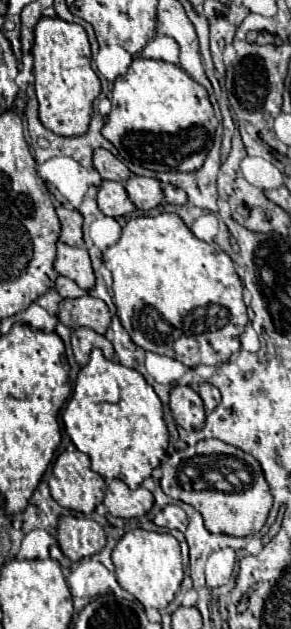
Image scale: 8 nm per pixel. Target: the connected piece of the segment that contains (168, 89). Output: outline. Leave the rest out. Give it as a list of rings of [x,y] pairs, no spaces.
[[[135,56],[127,74],[119,76],[113,84],[111,106],[113,108],[103,126],[103,136],[117,148],[123,160],[129,160],[153,172],[195,172],[201,168],[213,144],[217,118],[213,114],[207,90],[187,72],[183,72],[183,68],[169,62]]]

